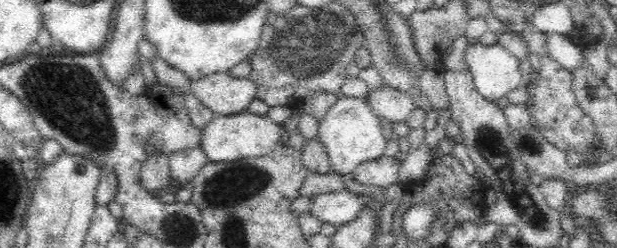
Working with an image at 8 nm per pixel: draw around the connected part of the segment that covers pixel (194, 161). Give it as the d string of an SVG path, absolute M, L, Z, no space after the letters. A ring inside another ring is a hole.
M200 147L187 148L187 150L177 150L170 154L169 168L173 180L188 185L193 180L203 166L209 164L205 151Z

